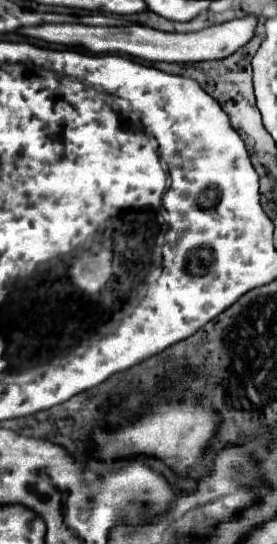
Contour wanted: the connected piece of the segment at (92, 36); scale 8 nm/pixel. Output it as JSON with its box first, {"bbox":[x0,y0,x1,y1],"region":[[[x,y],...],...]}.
{"bbox":[16,16,258,62],"region":[[[244,16],[238,20],[230,20],[224,24],[216,24],[204,28],[200,32],[188,34],[170,34],[162,30],[154,30],[148,26],[132,24],[132,26],[114,26],[114,28],[98,28],[86,24],[40,24],[40,26],[24,26],[16,30],[20,36],[38,38],[50,44],[84,48],[92,54],[128,54],[132,58],[148,60],[148,62],[202,62],[202,60],[222,60],[232,56],[238,48],[248,44],[258,26],[258,16]]]}

